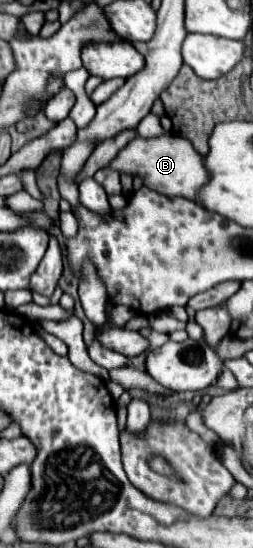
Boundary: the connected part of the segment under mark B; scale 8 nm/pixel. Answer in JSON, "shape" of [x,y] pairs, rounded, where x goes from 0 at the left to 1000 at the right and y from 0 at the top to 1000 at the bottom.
{"shape":[[[628,248],[628,252],[526,252],[439,296],[439,307],[462,314],[502,314],[518,321],[557,321],[573,339],[652,354],[652,358],[715,358],[779,369],[779,350],[818,336],[826,310],[810,303],[802,285],[763,270],[763,263],[708,248]]]}

